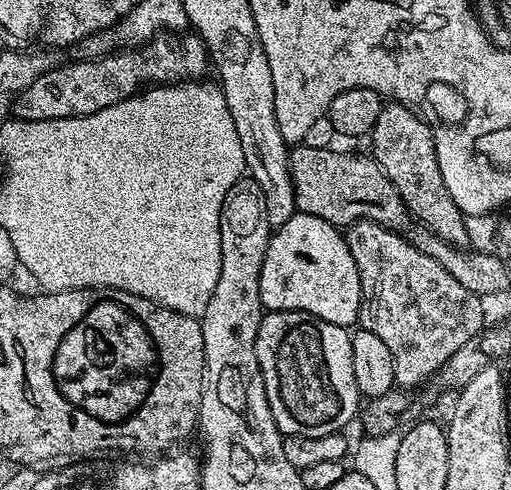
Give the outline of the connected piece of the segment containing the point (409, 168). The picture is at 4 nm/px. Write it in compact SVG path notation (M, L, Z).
M384 103L381 114L377 114L377 126L373 126L369 143L373 159L379 163L389 182L393 182L397 194L401 194L412 217L430 232L437 234L437 238L441 238L446 244L460 250L466 249L471 240L470 234L467 233L468 221L457 202L449 198L447 180L441 178L441 166L437 166L433 134L422 116L414 108L406 108L401 103Z

